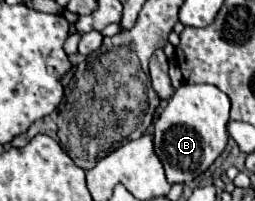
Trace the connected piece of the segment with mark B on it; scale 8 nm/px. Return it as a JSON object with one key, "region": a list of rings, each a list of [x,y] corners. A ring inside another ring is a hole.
{"region":[[[188,85],[176,89],[166,109],[154,125],[154,147],[170,183],[190,183],[198,179],[224,151],[228,133],[230,99],[214,85]]]}

